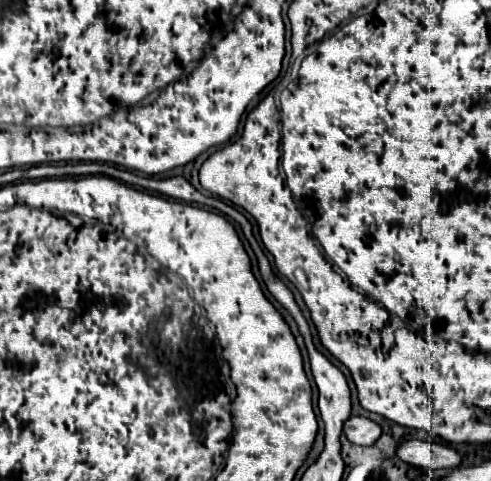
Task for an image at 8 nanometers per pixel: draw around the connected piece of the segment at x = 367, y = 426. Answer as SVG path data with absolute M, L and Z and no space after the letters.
M352 416L344 422L344 434L346 438L352 442L352 444L358 444L358 446L372 446L380 434L382 434L382 428L368 420L368 418L362 418L362 416Z

